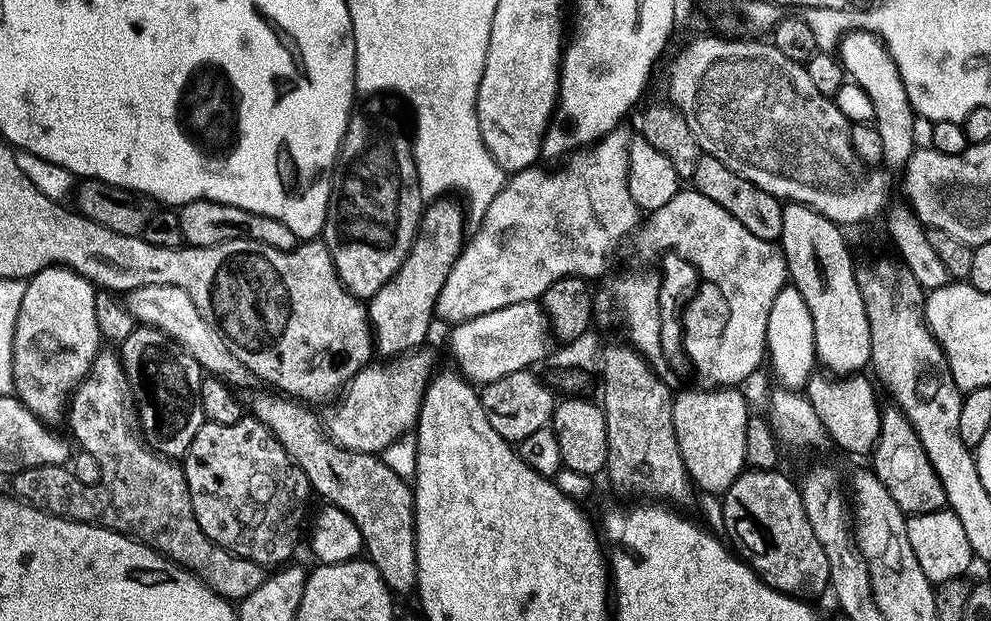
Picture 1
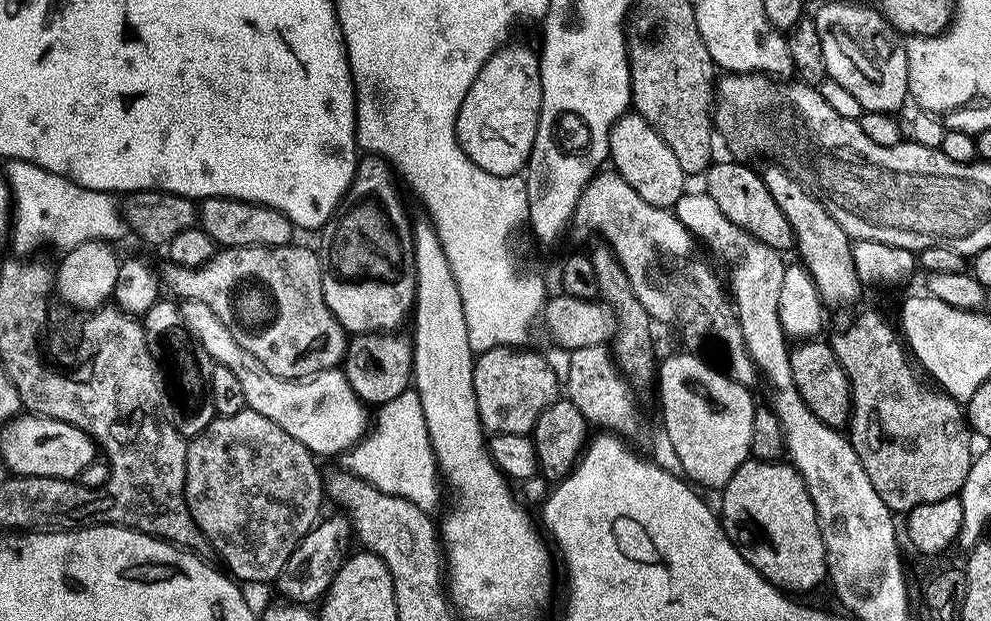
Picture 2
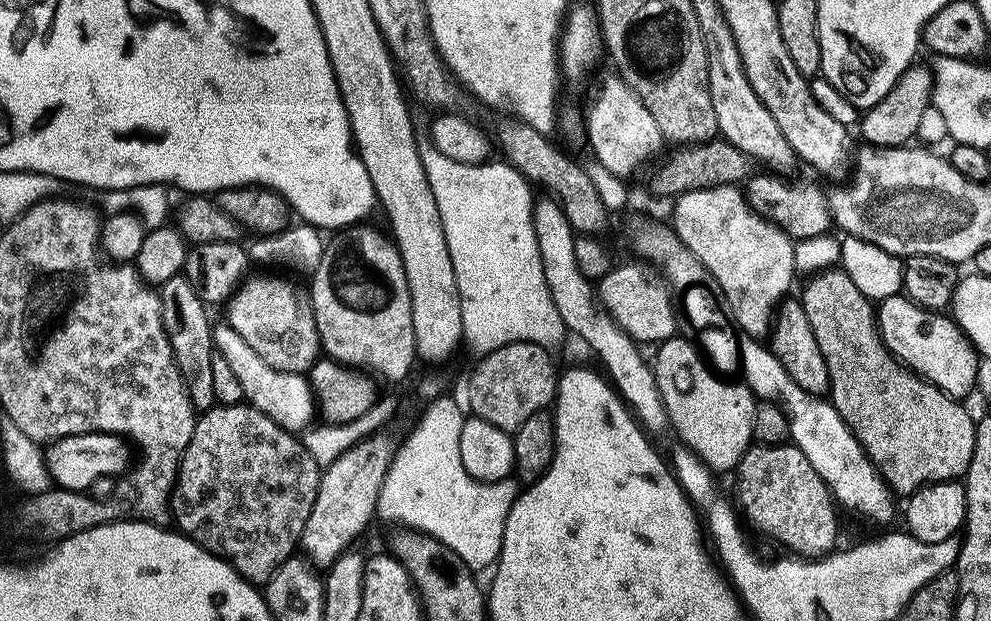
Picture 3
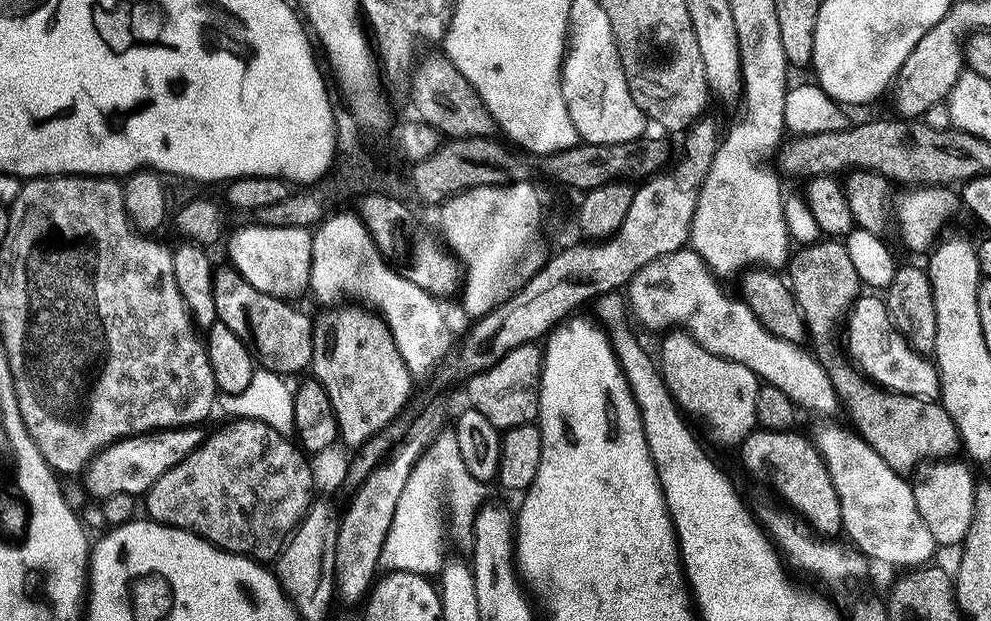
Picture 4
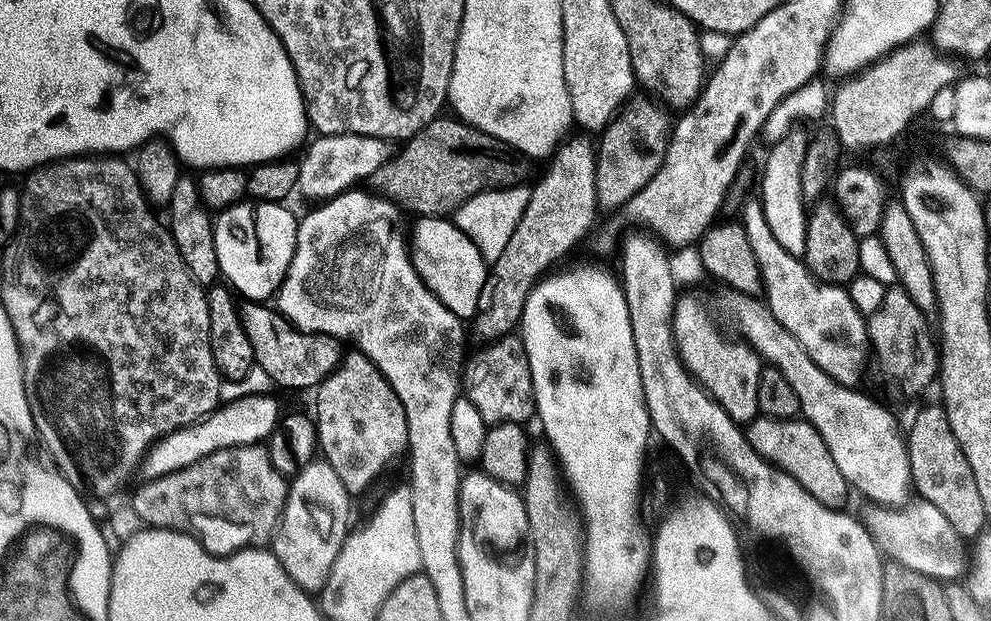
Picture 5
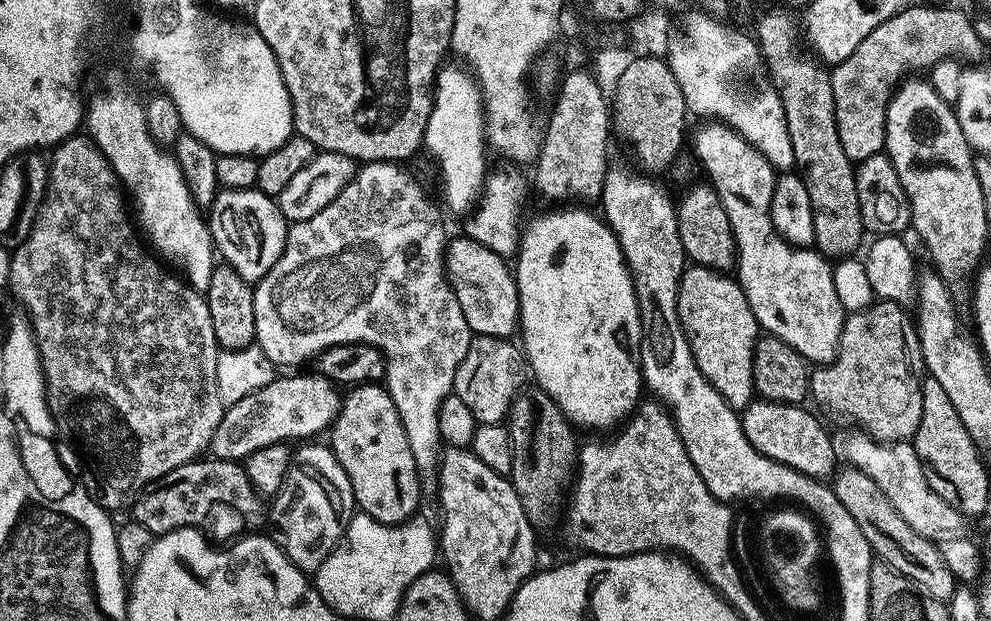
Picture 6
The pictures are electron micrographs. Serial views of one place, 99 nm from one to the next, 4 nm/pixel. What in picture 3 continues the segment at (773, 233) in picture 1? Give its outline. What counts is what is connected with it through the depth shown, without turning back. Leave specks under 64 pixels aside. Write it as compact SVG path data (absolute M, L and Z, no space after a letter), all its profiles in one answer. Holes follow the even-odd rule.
M760 174L753 175L752 179L747 181L746 184L746 199L751 204L751 207L756 210L760 215L762 215L768 221L773 222L777 227L781 229L791 239L793 242L799 242L801 240L814 239L818 236L827 236L833 231L834 221L832 218L832 208L828 204L828 196L826 192L823 192L816 184L790 184L794 182L785 182L781 177L773 174L764 174L766 176L760 176Z

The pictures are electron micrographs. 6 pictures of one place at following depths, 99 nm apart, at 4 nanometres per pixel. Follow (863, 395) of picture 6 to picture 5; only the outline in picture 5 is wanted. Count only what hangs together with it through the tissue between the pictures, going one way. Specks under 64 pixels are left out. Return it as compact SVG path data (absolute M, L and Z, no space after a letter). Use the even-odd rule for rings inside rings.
M899 286L888 288L886 298L882 302L879 310L870 317L870 327L868 339L871 351L874 353L874 364L881 368L894 383L900 384L900 388L908 396L916 396L919 392L924 392L928 387L937 383L940 375L940 352L934 332L928 329L929 317L918 306L914 306L914 298L906 294L906 290Z

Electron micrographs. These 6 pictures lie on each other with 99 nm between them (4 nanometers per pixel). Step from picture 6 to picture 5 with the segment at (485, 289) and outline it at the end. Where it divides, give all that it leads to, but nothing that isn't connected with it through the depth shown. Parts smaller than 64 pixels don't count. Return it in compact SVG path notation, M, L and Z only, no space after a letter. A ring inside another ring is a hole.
M426 216L415 221L416 225L410 228L410 247L412 249L412 264L418 274L433 294L438 297L458 319L472 322L480 311L479 300L482 298L483 288L487 284L490 264L483 254L474 246L472 239L466 235L451 219L438 216Z

